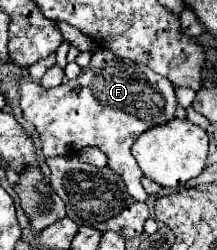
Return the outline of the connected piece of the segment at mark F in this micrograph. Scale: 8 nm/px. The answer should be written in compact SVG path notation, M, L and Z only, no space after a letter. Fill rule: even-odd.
M110 60L102 70L82 68L80 76L62 86L44 90L26 74L20 82L20 106L24 118L30 120L42 138L44 156L76 154L84 146L98 146L108 156L108 166L120 174L132 198L146 202L148 194L142 186L142 170L130 148L140 134L152 126L166 124L176 118L174 84L144 64L130 60Z

